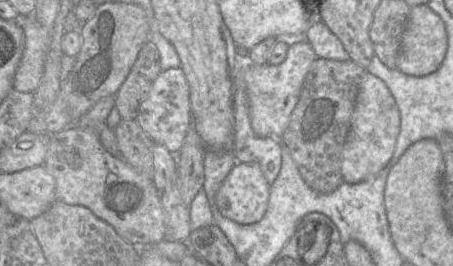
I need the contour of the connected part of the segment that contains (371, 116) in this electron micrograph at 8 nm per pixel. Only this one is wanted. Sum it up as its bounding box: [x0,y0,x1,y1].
[341,71,400,184]

